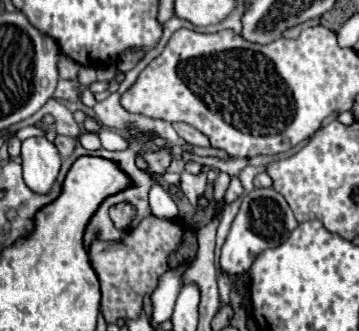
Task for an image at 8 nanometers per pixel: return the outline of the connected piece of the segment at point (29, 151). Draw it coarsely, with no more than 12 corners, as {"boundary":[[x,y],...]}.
{"boundary":[[46,137],[22,143],[24,181],[50,193],[62,157]]}

